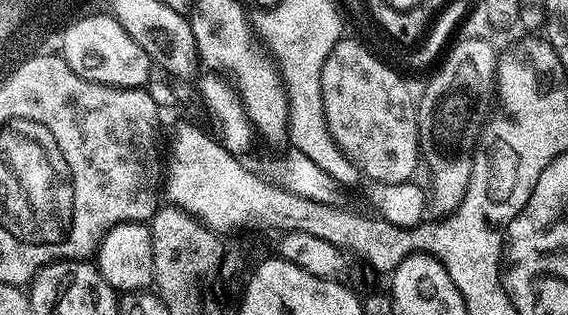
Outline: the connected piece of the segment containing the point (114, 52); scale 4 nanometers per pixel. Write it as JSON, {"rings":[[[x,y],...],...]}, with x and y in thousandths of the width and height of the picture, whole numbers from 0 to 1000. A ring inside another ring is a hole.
{"rings":[[[183,57],[153,60],[137,83],[127,86],[118,105],[120,184],[125,184],[123,210],[144,241],[165,248],[171,267],[202,273],[213,286],[243,286],[261,270],[266,248],[269,200],[266,181],[254,165],[248,140],[227,114],[227,102],[217,108],[210,79],[188,67]]]}

